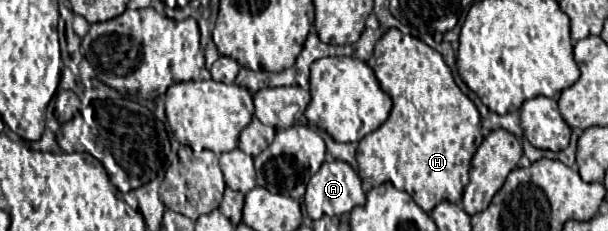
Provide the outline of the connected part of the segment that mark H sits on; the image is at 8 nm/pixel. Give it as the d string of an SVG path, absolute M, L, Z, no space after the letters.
M389 30L381 36L375 46L375 76L381 88L391 96L393 110L387 122L375 132L367 134L357 146L357 164L361 180L369 179L367 189L391 182L397 189L405 190L413 196L419 208L431 212L441 202L459 202L465 186L469 184L469 166L471 158L483 142L481 134L481 116L475 104L459 90L453 80L449 66L443 62L441 54L429 48L425 42L413 36L405 36L399 30Z

